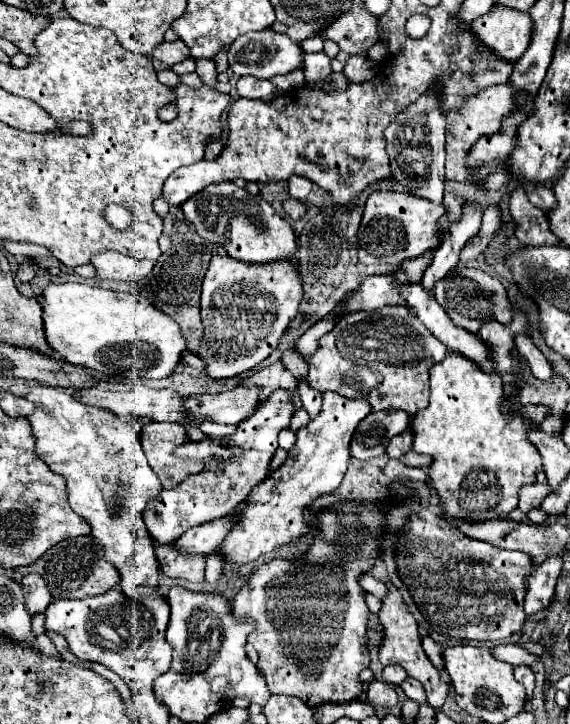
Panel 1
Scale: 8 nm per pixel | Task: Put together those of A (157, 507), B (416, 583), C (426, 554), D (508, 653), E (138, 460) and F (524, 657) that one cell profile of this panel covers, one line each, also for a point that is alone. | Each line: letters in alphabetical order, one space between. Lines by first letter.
A
B C
D F
E

